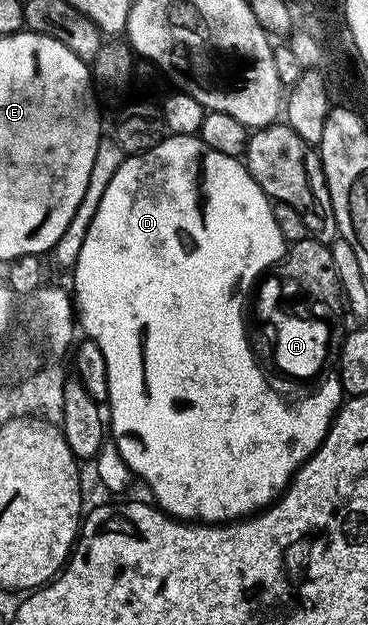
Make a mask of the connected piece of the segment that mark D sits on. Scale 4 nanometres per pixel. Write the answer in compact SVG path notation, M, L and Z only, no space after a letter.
M192 134L162 137L151 149L141 154L130 154L124 160L126 162L110 176L109 183L97 202L97 211L91 214L86 239L83 240L77 263L71 269L71 297L76 321L80 329L81 326L85 329L84 337L101 349L103 360L107 364L107 430L119 456L123 456L134 476L147 482L153 493L154 503L169 517L196 520L201 524L236 522L238 518L250 517L265 507L272 506L289 485L288 473L261 474L261 458L269 458L273 466L282 462L289 466L290 471L300 470L305 461L320 448L321 441L333 424L334 416L341 408L341 379L336 373L326 373L316 383L317 391L294 406L288 406L271 387L265 386L267 375L253 352L250 337L247 334L245 336L245 297L248 296L257 274L266 273L265 266L276 267L284 259L287 243L279 232L279 224L275 224L273 202L265 195L263 188L255 184L244 161L223 156L223 152L215 152L215 148L207 148L200 136Z

